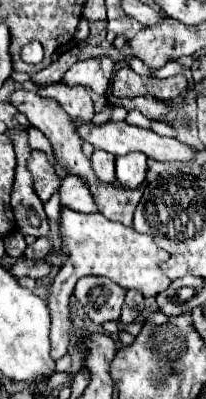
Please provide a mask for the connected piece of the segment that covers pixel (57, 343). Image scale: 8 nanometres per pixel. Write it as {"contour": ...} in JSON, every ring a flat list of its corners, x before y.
{"contour":[[61,209,59,215,59,227,61,227,61,235,63,235,63,249,67,251,67,261,63,263,61,271,55,275,53,285,51,285,51,295,49,295,49,310,51,319,53,319,53,327,51,327,51,357,53,361,59,361,69,347,69,337,71,337,71,321,69,321,69,297,75,289,75,283,85,277,85,275,103,275,109,277,111,281,115,281,121,287,127,289,141,289,145,297,153,297,161,291,165,291,171,285,171,279,161,271,161,263,167,259,167,251,159,249,159,245,149,237,149,235,141,235,137,233,133,227,125,227,123,223,117,221,109,221,103,213,77,213,71,209]]}

